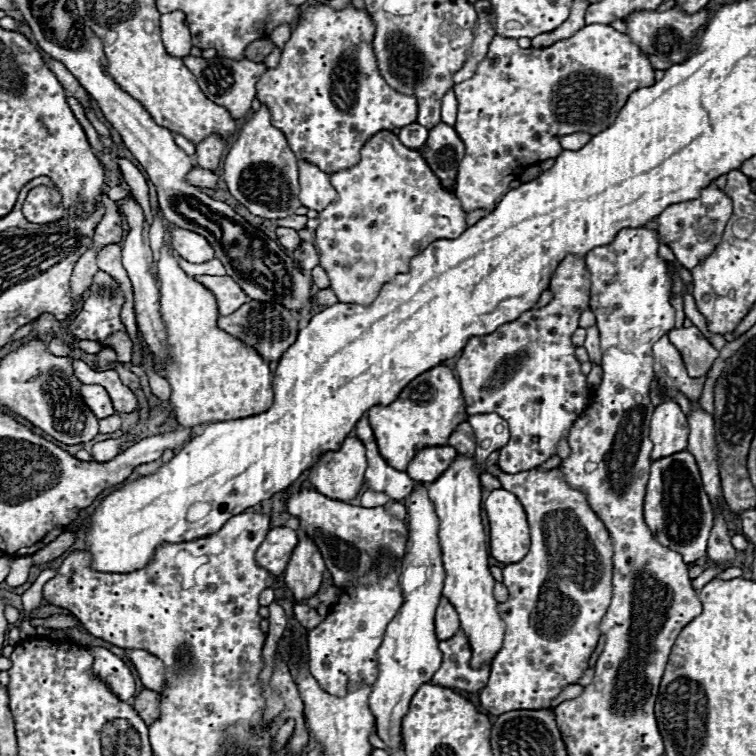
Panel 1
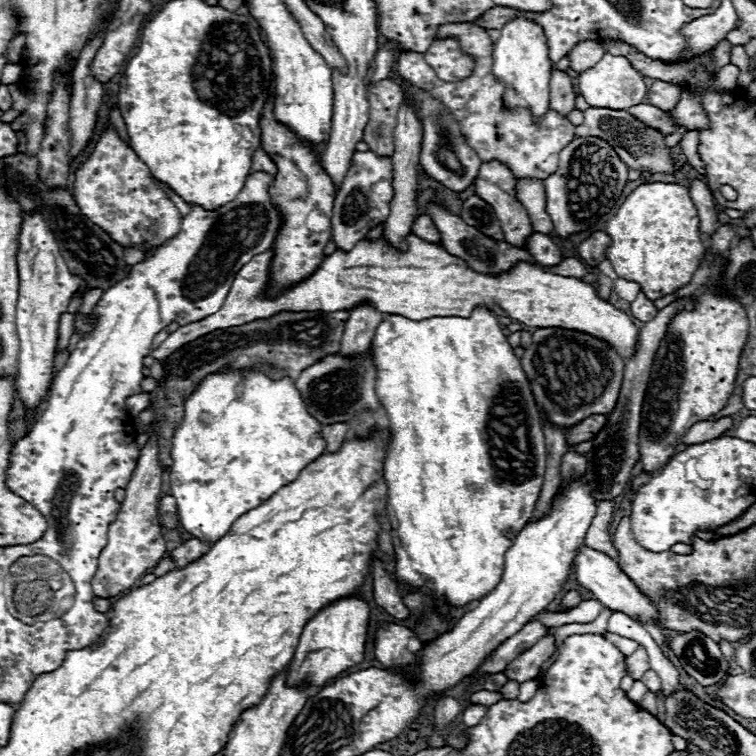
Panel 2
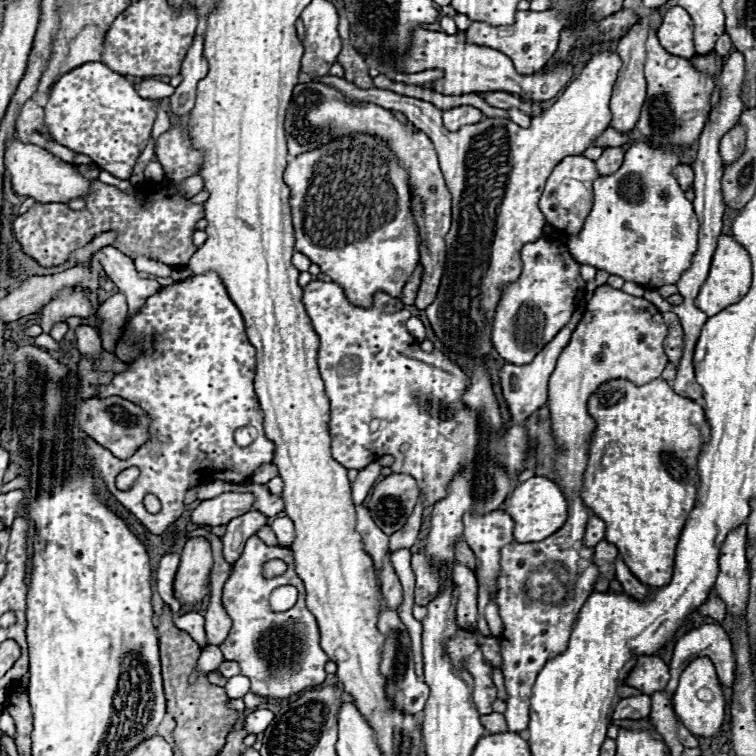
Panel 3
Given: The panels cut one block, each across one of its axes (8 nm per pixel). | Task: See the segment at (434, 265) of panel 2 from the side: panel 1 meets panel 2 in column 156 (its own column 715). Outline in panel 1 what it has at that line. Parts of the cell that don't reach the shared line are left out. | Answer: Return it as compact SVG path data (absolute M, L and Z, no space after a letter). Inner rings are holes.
M696 326L690 328L674 328L670 330L670 342L678 348L686 370L692 378L706 376L714 360L718 358L718 350L702 336Z

